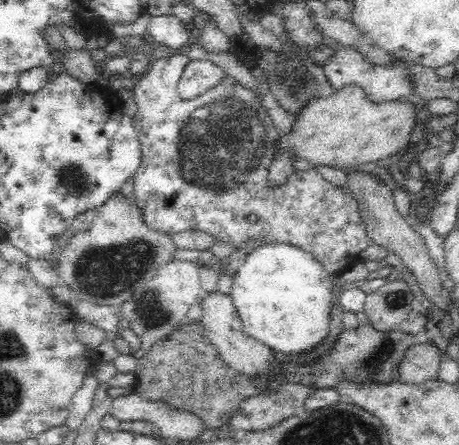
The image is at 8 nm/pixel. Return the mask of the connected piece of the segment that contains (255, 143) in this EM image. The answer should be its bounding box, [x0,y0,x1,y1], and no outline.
[132,52,373,275]

